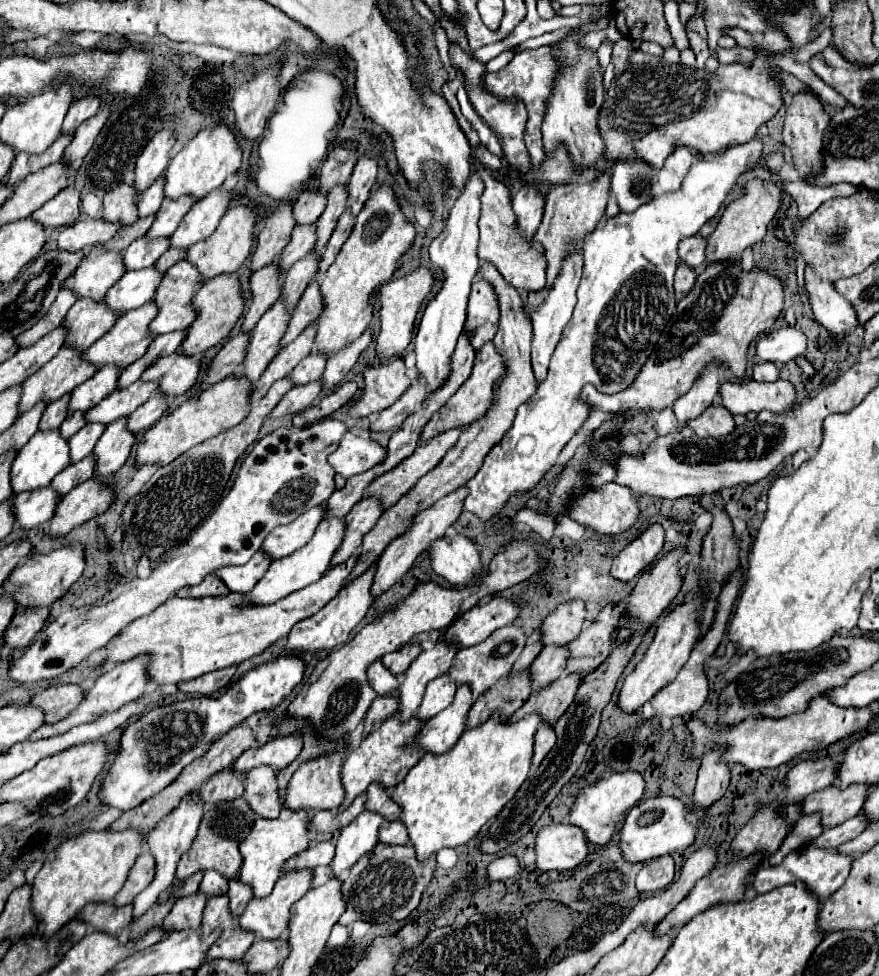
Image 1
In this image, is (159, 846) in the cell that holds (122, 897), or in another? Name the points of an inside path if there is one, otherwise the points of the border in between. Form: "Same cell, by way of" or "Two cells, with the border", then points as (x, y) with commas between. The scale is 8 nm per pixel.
Two cells, with the border (133, 904), (136, 896), (139, 896), (152, 883), (156, 875), (156, 859), (146, 848)

